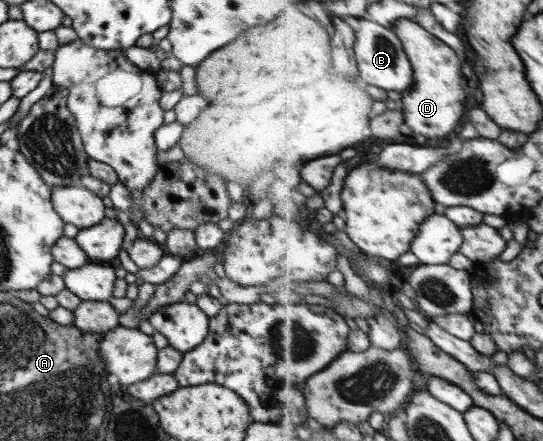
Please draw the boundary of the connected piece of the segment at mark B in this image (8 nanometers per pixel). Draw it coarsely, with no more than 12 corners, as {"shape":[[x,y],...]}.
{"shape":[[354,18],[360,80],[406,90],[413,66],[392,28]]}

